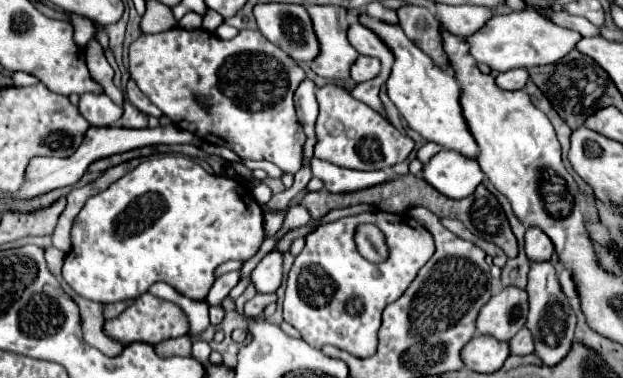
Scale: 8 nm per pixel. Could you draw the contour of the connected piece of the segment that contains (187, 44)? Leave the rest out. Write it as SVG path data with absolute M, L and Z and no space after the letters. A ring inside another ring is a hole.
M173 27L155 35L141 35L129 47L129 71L139 89L155 103L179 129L195 131L201 141L223 145L243 159L265 159L285 173L297 173L303 163L307 135L295 117L293 93L307 77L305 71L285 51L269 43L255 29L241 29L237 37L223 41L205 29ZM207 97L207 105L197 105Z

